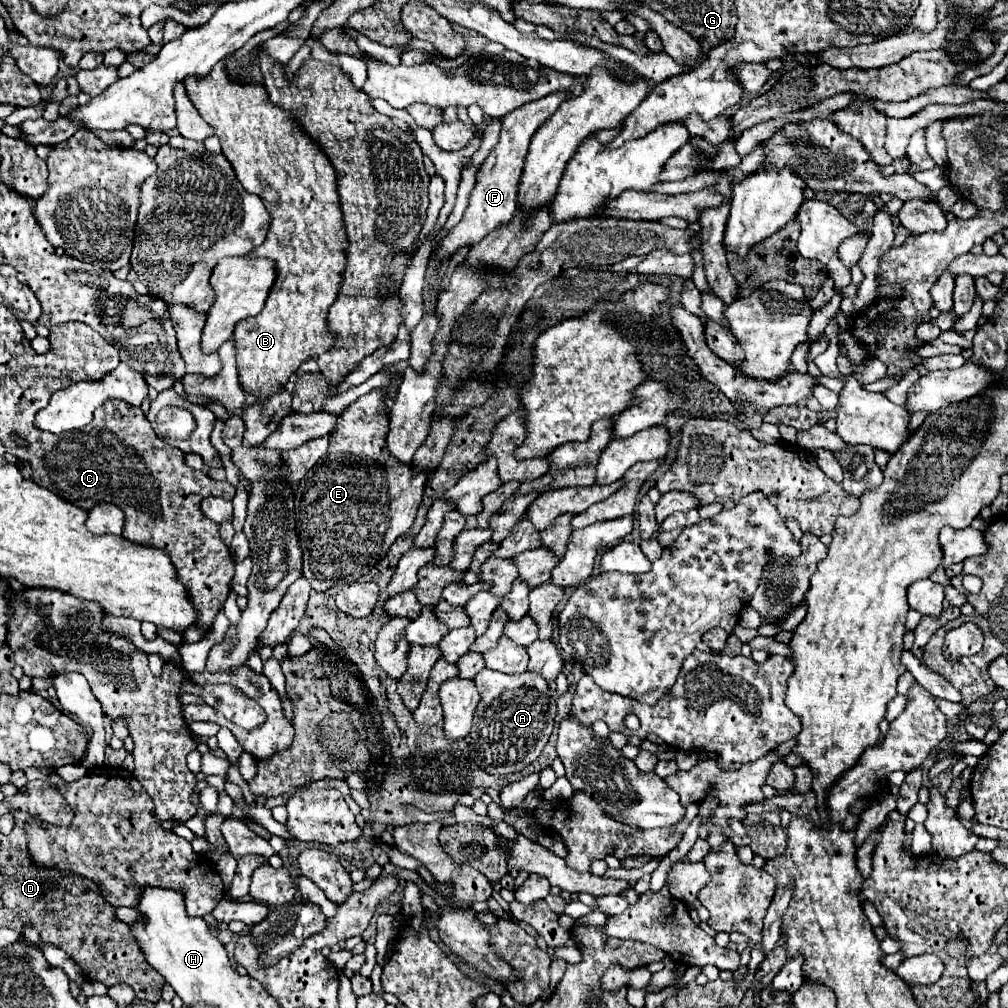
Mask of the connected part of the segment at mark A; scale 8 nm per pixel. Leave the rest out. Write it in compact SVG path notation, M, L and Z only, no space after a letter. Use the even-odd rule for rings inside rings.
M484 668L474 678L482 692L482 704L478 704L472 728L484 728L484 736L472 730L470 740L470 770L474 788L486 788L488 776L510 776L524 770L534 762L546 746L556 716L556 700L548 688L548 682L538 672L504 674ZM484 738L484 740L482 740Z

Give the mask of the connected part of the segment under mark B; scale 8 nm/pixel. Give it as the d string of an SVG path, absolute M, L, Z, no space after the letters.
M220 60L206 76L186 76L184 86L200 116L216 130L222 152L230 160L244 190L260 196L272 216L272 226L264 244L254 248L254 252L248 256L274 260L278 278L270 290L270 296L266 298L264 310L258 316L240 322L234 330L238 382L244 392L254 394L258 400L266 400L284 390L288 378L304 360L318 358L334 348L336 336L328 328L328 308L334 304L338 288L342 286L342 272L346 268L344 252L348 250L348 242L340 214L336 170L326 152L320 150L298 124L298 114L282 110L270 102L262 82L238 82L236 78L228 76L224 64L226 60Z

